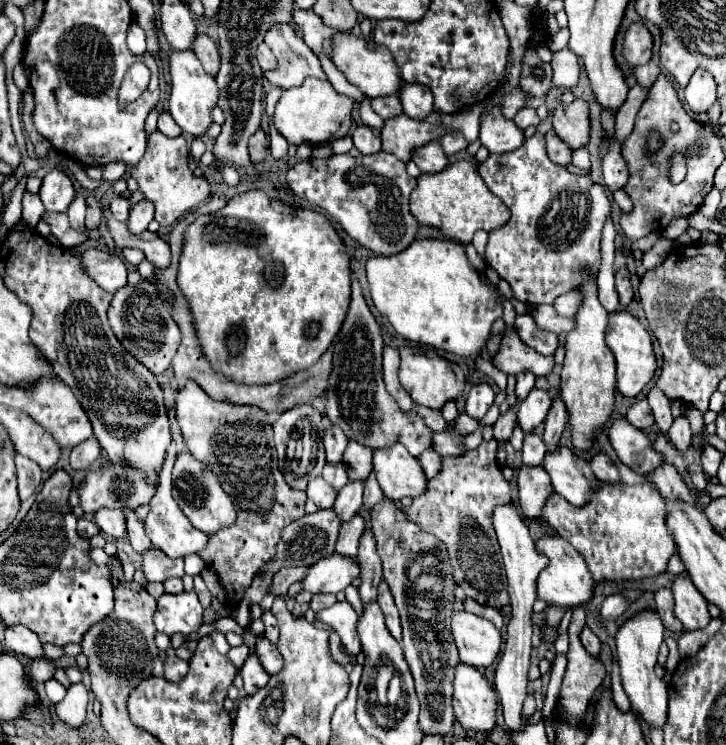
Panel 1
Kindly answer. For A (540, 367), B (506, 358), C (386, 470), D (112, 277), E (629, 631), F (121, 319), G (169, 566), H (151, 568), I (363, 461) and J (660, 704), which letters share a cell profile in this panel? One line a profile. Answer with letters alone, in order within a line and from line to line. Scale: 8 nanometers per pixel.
A B
C
D
E J
F
G H
I

